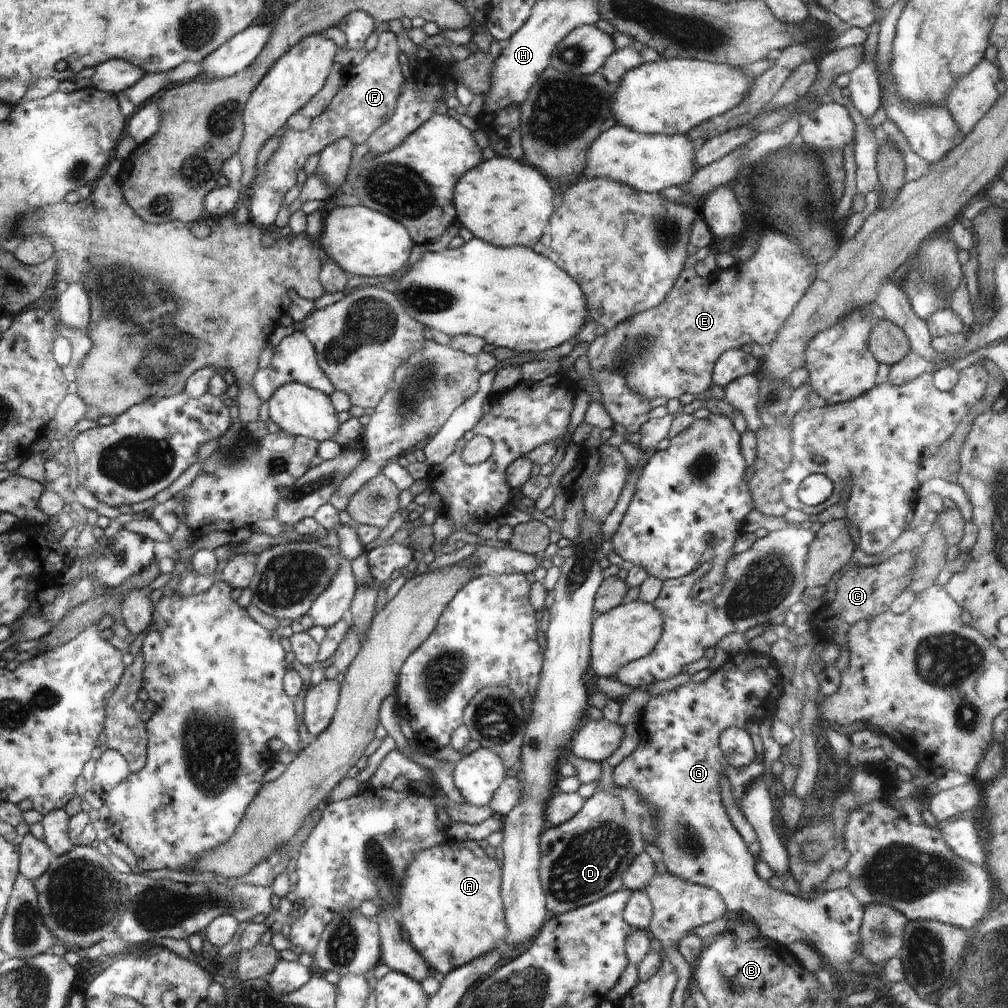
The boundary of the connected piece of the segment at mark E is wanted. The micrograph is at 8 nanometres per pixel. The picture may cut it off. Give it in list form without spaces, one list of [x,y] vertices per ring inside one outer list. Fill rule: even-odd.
[[[699,214],[696,220],[694,220],[694,224],[692,224],[692,230],[690,230],[688,244],[688,256],[690,259],[685,263],[682,272],[680,272],[680,276],[676,279],[674,286],[672,286],[670,292],[666,295],[666,298],[662,300],[659,306],[650,308],[650,310],[644,312],[638,312],[638,314],[616,324],[612,330],[606,330],[605,334],[597,335],[595,340],[591,342],[590,349],[587,351],[588,360],[590,360],[590,368],[593,371],[602,372],[602,370],[606,370],[606,372],[608,372],[608,370],[610,370],[610,372],[612,372],[612,370],[614,370],[614,372],[616,372],[616,370],[618,370],[618,372],[622,372],[622,376],[626,378],[626,384],[628,384],[628,388],[630,388],[632,392],[638,392],[640,396],[646,396],[646,398],[649,399],[657,398],[658,396],[664,397],[667,400],[670,400],[671,398],[679,399],[682,394],[698,394],[701,397],[705,397],[708,395],[710,385],[713,384],[712,371],[714,363],[720,358],[720,355],[723,352],[730,349],[744,348],[745,345],[749,344],[760,344],[760,346],[767,348],[776,340],[780,328],[784,326],[784,322],[786,322],[788,316],[791,315],[796,303],[804,296],[804,293],[810,288],[812,282],[814,282],[817,275],[817,268],[814,268],[812,264],[806,262],[806,258],[804,258],[804,254],[798,250],[798,246],[791,240],[788,240],[786,236],[780,235],[779,232],[778,234],[766,232],[762,235],[762,238],[758,240],[758,246],[748,262],[741,262],[739,264],[734,263],[728,270],[716,269],[708,277],[700,277],[696,274],[694,268],[696,261],[693,259],[693,255],[699,248],[709,245],[712,240],[713,234],[710,232],[710,228],[708,228],[703,217]]]

